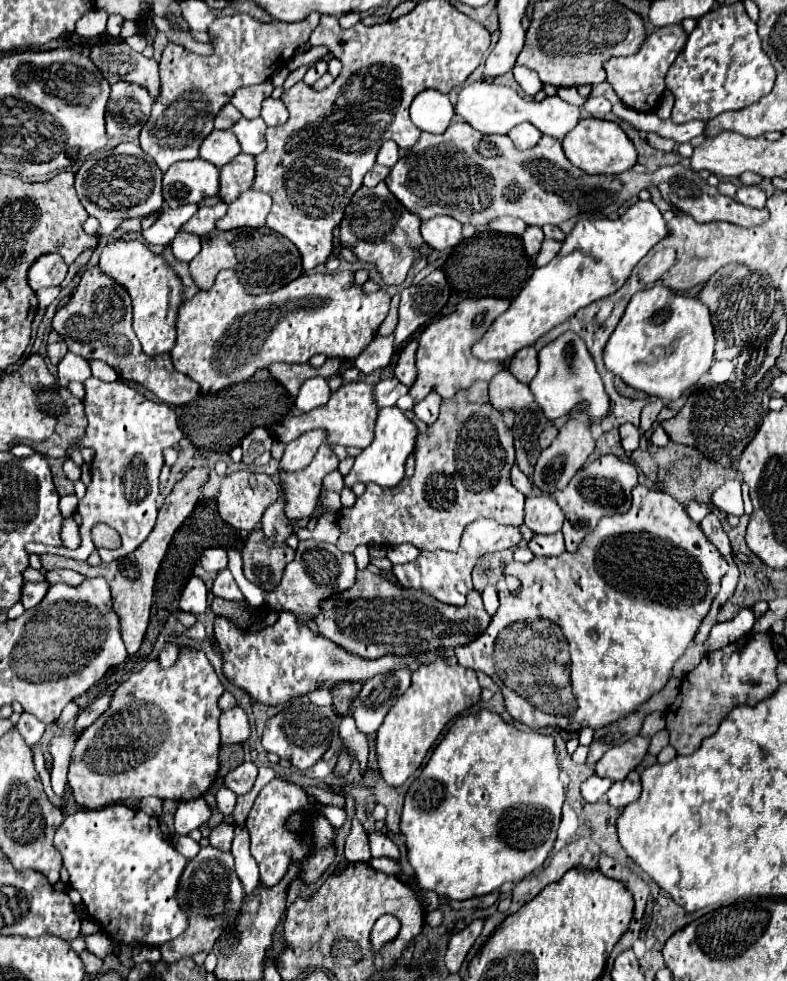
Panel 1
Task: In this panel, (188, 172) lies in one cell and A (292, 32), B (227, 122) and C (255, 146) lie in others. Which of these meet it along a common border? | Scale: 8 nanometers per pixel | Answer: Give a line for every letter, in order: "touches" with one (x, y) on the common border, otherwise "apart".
A: touches (180, 161)
B: apart
C: apart

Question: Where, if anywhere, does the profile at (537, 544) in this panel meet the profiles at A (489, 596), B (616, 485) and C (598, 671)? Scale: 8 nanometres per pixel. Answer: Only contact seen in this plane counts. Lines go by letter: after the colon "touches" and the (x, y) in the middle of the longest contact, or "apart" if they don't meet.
A: apart
B: touches (563, 539)
C: touches (549, 556)

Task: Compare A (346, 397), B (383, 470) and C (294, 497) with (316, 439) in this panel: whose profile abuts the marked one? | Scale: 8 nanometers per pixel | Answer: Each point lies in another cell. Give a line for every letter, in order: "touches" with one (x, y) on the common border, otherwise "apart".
A: touches (309, 432)
B: apart
C: touches (304, 467)

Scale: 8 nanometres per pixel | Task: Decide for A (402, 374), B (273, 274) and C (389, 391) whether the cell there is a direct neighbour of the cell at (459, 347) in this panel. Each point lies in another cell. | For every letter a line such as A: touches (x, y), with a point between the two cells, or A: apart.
A: touches (415, 362)
B: apart
C: touches (401, 396)

